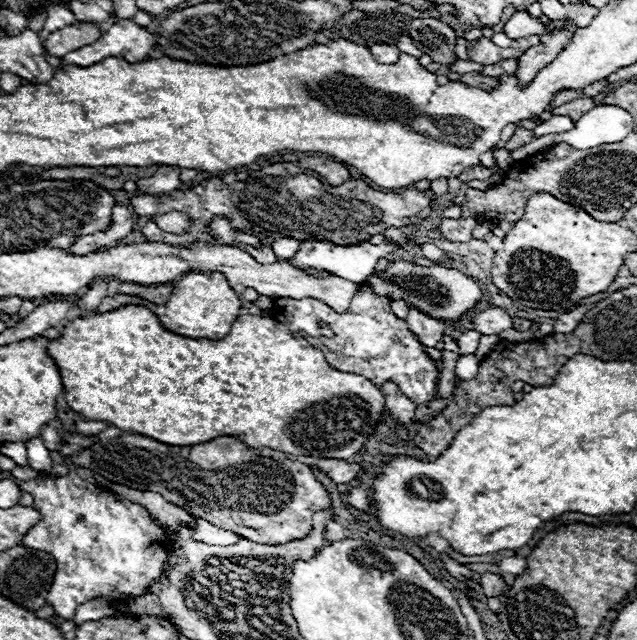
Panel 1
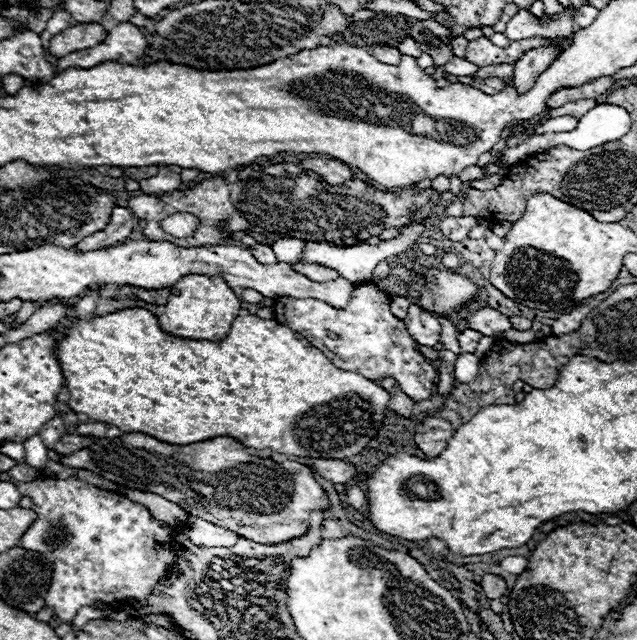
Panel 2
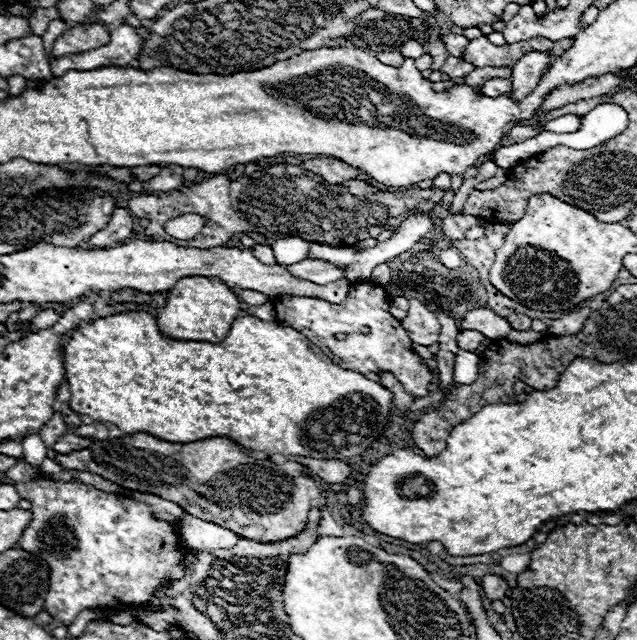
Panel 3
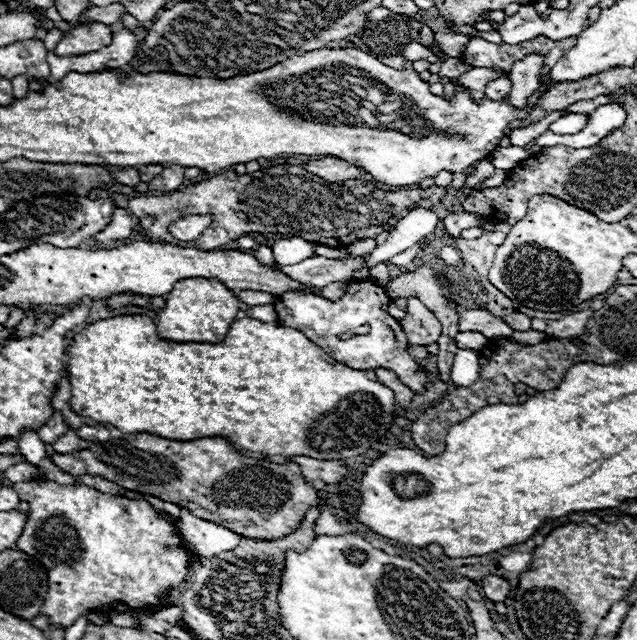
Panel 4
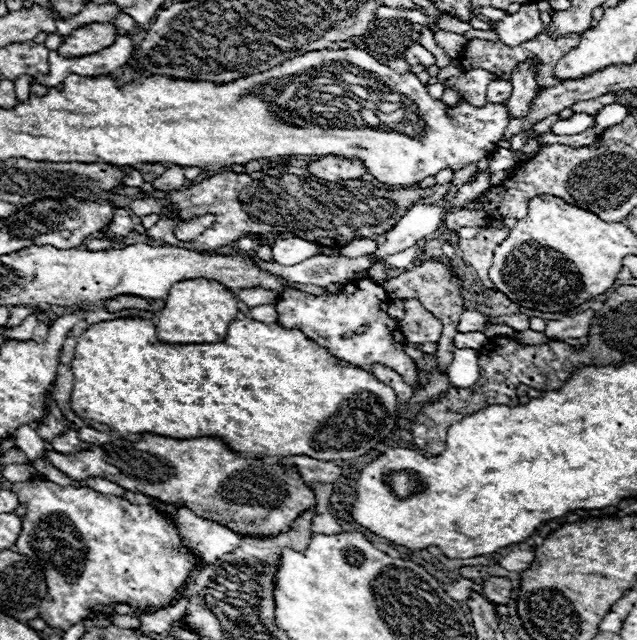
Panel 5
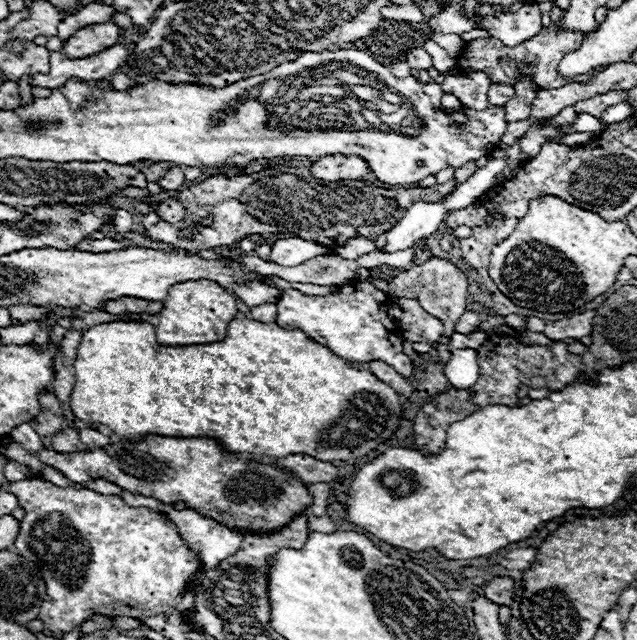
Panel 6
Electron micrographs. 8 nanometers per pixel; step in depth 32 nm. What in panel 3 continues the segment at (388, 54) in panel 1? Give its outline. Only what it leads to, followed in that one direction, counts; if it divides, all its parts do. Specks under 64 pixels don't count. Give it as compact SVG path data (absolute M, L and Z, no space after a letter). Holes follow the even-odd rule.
M378 50L374 54L378 60L382 60L384 64L390 64L390 66L400 66L402 64L402 54L400 52L388 52L388 50Z

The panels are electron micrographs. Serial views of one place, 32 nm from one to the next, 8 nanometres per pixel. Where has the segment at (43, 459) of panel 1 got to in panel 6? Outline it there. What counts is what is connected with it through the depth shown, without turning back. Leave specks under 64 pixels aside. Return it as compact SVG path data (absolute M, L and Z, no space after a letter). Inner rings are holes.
M20 424L20 428L14 428L14 430L10 432L10 438L12 438L14 442L18 442L24 450L28 450L32 456L38 454L38 452L44 448L42 438L36 434L36 430L34 430L30 424Z

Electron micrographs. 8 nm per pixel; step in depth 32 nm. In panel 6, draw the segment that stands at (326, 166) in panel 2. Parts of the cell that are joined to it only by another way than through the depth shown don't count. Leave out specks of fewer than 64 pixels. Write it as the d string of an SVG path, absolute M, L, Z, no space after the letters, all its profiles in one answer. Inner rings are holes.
M322 156L318 162L312 162L310 166L312 176L326 180L326 182L338 182L338 180L362 180L364 174L368 174L368 166L358 156Z

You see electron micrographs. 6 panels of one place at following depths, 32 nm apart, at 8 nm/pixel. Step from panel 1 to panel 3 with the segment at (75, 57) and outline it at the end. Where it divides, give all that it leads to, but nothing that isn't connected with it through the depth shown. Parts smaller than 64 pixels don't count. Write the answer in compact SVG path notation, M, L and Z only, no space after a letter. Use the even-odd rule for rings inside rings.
M120 24L110 32L110 42L100 48L62 56L62 58L50 56L52 74L56 78L62 76L66 70L94 70L106 64L126 66L132 60L136 60L136 56L140 56L142 46L144 46L144 38L136 32L136 28L128 24Z

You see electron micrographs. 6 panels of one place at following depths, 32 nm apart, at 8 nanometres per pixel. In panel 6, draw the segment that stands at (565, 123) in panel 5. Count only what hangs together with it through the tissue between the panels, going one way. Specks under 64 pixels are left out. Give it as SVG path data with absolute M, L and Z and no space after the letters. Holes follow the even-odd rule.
M578 114L576 122L572 126L560 126L558 130L564 132L564 134L574 134L574 132L584 132L584 130L596 132L596 130L600 130L600 122L590 114Z

